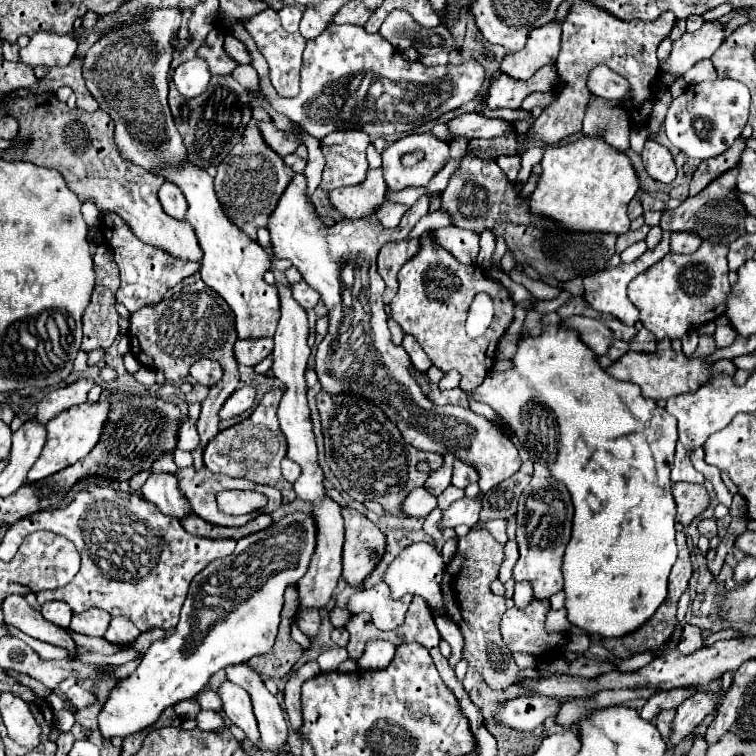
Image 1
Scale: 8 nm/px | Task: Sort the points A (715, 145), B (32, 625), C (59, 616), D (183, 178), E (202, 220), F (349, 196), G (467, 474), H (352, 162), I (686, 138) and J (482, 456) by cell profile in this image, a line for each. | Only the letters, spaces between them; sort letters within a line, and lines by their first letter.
A I
B
C
D E
F
G
H
J

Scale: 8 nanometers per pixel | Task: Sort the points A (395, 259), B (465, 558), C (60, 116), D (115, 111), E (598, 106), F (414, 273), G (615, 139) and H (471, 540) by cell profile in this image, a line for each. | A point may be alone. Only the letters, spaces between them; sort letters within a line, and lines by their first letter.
A
B H
C
D
E G
F

